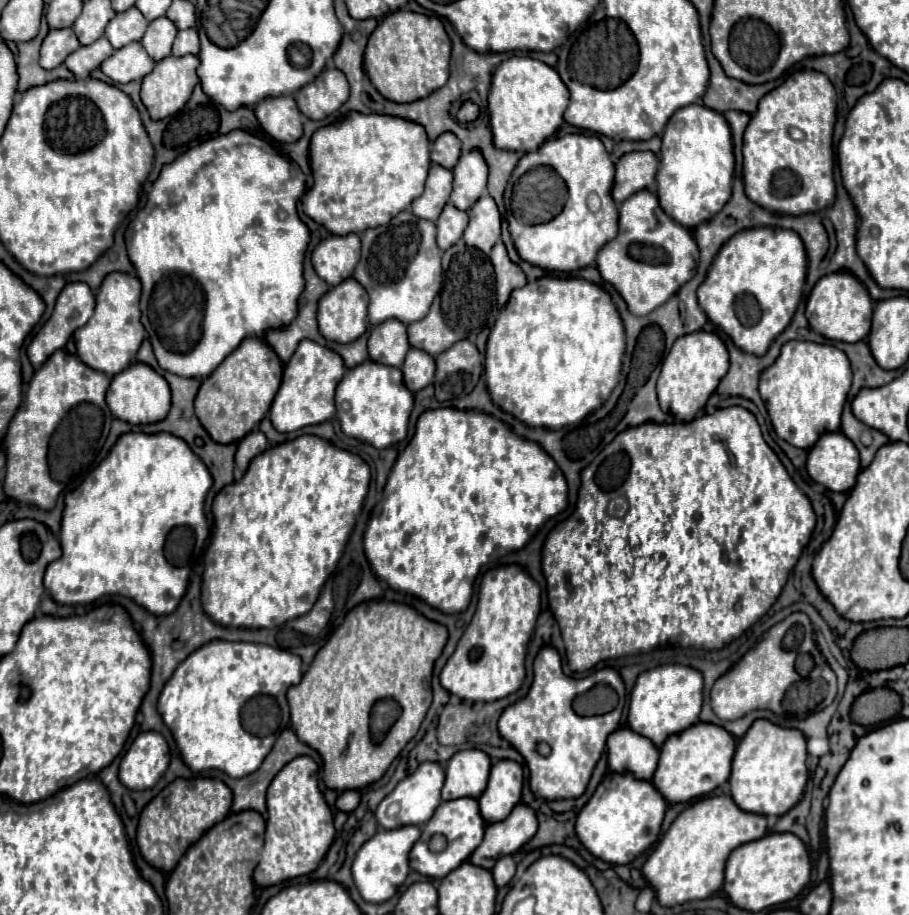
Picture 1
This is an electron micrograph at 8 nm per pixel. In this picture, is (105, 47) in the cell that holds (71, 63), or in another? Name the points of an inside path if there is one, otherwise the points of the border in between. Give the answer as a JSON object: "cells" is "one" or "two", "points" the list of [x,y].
{"cells":"one","points":[[88,51]]}

